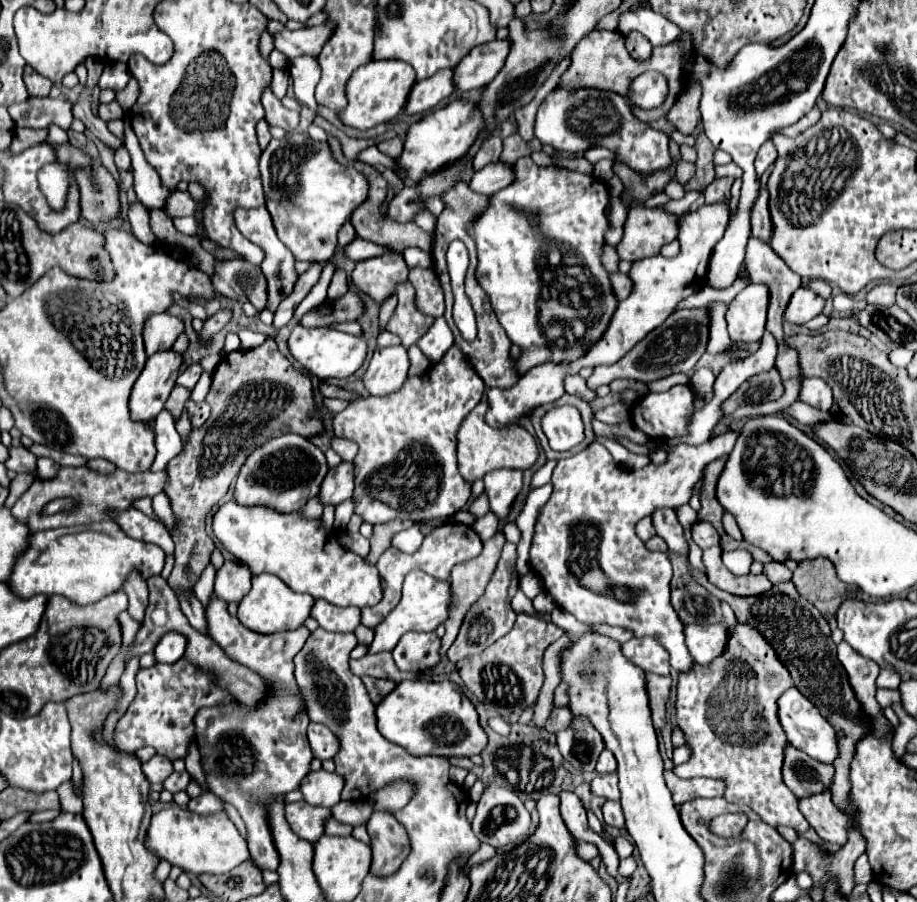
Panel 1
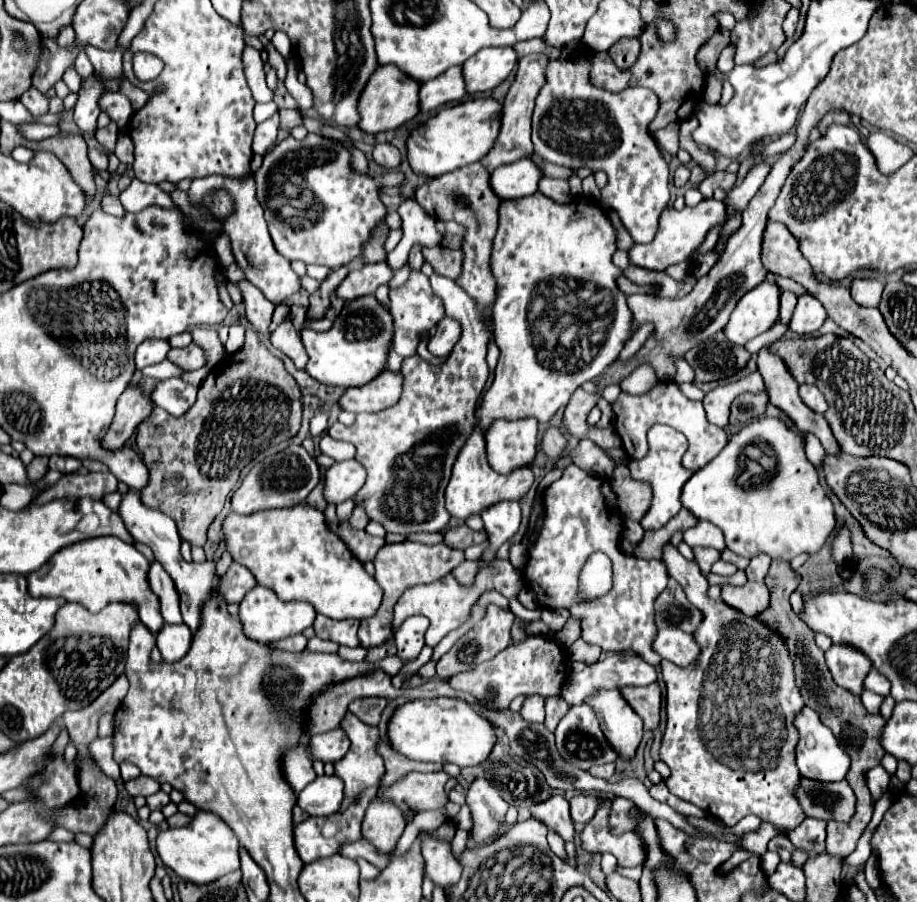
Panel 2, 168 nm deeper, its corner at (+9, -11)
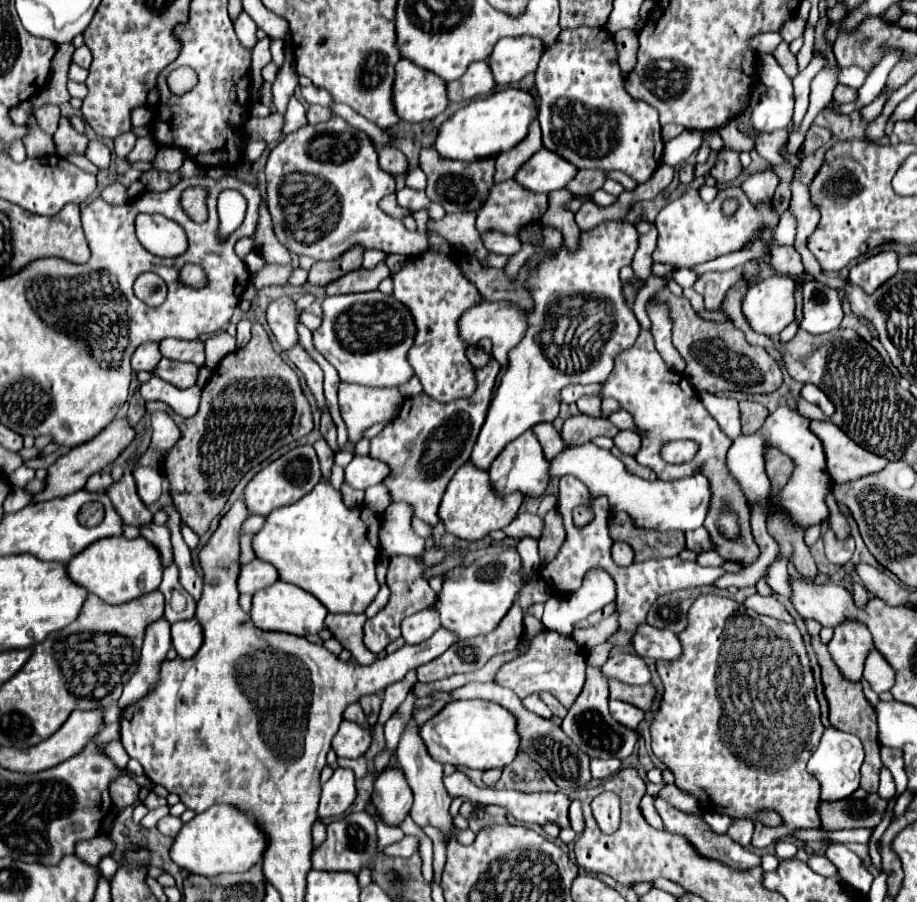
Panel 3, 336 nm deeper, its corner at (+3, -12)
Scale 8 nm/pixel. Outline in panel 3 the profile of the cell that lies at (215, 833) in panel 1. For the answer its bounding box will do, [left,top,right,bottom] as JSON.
[170,805,266,877]

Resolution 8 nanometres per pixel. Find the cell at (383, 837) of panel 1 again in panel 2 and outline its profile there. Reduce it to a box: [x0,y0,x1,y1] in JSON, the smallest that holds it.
[362,796,406,852]

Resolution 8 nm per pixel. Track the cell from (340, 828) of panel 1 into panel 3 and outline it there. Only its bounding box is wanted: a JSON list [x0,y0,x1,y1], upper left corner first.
[384,835,418,857]

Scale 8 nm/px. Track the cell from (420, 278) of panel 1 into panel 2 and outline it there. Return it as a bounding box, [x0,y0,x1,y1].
[410,244,424,270]

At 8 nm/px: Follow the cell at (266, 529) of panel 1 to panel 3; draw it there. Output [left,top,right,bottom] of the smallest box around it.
[252,483,380,613]

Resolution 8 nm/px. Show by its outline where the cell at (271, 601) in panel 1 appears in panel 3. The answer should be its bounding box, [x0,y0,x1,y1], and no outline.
[252,581,326,637]

